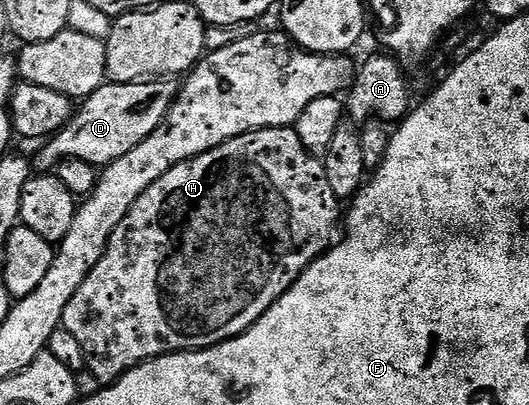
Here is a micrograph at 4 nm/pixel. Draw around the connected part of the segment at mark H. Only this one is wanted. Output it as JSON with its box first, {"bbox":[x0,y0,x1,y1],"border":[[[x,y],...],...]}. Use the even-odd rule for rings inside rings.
{"bbox":[62,126,342,385],"border":[[[295,126],[264,127],[261,131],[248,131],[245,135],[234,137],[198,157],[174,165],[170,173],[162,173],[162,177],[158,177],[158,181],[154,181],[150,189],[140,194],[130,213],[122,217],[122,225],[118,225],[118,229],[114,229],[108,239],[108,248],[106,253],[102,253],[102,261],[98,261],[98,265],[90,269],[78,293],[70,297],[62,327],[81,345],[86,371],[92,374],[100,385],[117,383],[127,371],[133,371],[139,363],[146,363],[159,355],[170,355],[174,351],[201,351],[224,343],[253,327],[264,316],[266,309],[270,309],[270,305],[278,302],[294,285],[294,281],[298,281],[300,274],[332,246],[332,234],[335,231],[337,234],[341,219],[342,203],[337,199],[334,189],[330,189],[330,181],[326,181],[323,162],[309,153],[306,145],[302,145],[302,137],[298,137]]]}

